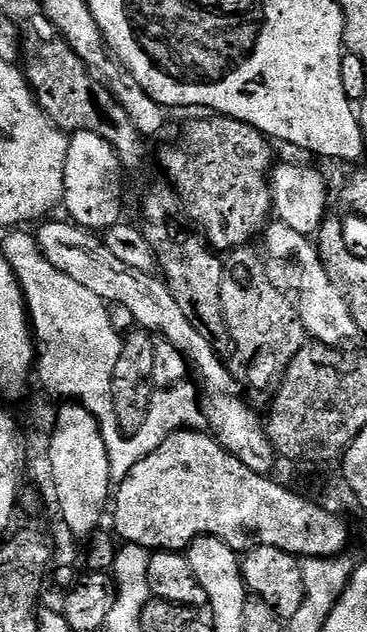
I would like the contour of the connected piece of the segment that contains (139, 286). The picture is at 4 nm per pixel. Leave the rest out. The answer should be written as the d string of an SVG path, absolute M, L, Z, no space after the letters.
M72 221L49 222L42 222L38 226L42 227L36 228L35 234L37 246L51 261L51 265L55 265L61 273L67 273L71 281L79 281L83 289L91 289L91 293L105 300L106 304L127 309L138 328L160 337L181 351L199 388L201 411L205 414L205 423L213 438L239 461L243 461L247 469L260 475L269 475L272 472L275 452L272 441L263 430L262 416L257 416L253 412L256 410L247 405L243 388L233 378L226 360L200 335L199 329L195 329L195 325L187 321L183 309L179 309L175 297L171 297L171 289L164 278L147 271L131 269L131 265L123 265L123 261L118 261L112 255L111 249L107 249L94 232L78 227Z

